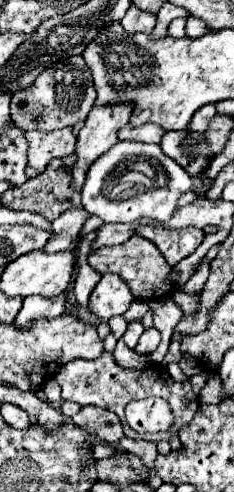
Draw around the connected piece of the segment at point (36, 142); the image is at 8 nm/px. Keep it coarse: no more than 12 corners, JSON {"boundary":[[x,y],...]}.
{"boundary":[[72,128],[50,134],[32,130],[28,178],[44,172],[50,160],[72,154]]}

